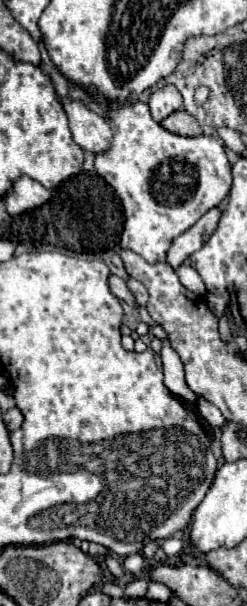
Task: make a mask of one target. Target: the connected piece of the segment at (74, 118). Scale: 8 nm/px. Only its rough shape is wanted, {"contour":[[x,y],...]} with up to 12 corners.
{"contour":[[58,96],[74,142],[92,154],[112,138],[108,122],[82,100]]}

